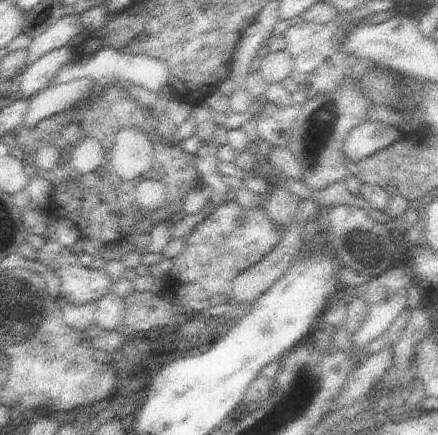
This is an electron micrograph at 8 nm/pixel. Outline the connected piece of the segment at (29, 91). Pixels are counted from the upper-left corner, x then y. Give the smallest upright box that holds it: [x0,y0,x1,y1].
[16,45,73,100]

